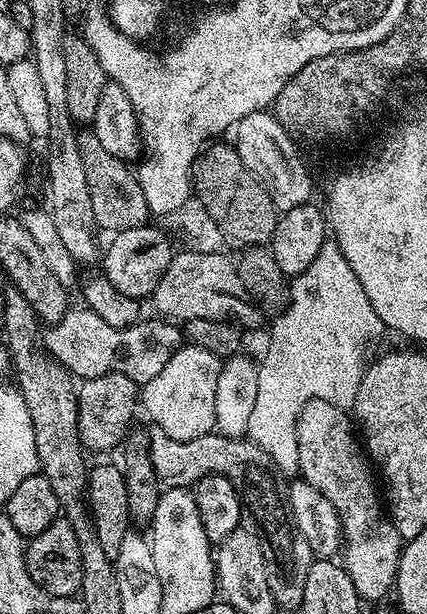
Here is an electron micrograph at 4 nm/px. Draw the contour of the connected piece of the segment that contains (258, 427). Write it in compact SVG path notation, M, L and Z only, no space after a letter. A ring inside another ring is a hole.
M332 238L326 239L319 254L315 254L315 262L311 262L303 274L292 277L287 288L287 303L276 319L269 332L269 349L257 364L255 410L248 419L246 430L247 439L271 454L271 462L279 466L284 476L293 478L299 473L299 442L295 442L295 430L303 406L312 400L322 400L337 408L352 409L355 394L359 394L359 382L367 367L365 347L372 340L379 339L386 326L379 314L375 314L375 306L371 306L367 298L367 290L359 286L355 270L351 270L347 258L343 258L343 250L339 250L337 241Z

